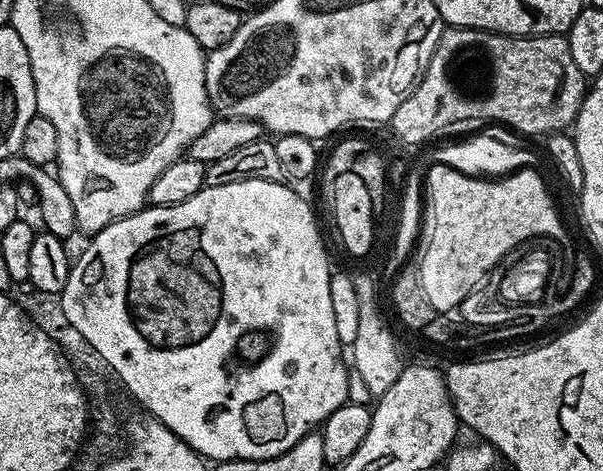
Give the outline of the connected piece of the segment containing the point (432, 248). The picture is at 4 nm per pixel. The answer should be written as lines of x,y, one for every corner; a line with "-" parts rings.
430,164
423,176
423,204
427,209
429,233
424,233
425,249
419,263
423,291
437,314
449,308
449,304
457,304
457,300
481,280
481,272
485,272
509,244
517,244
521,236
529,236
529,232
567,231
536,167
519,168
508,176
482,178
464,176
445,164

